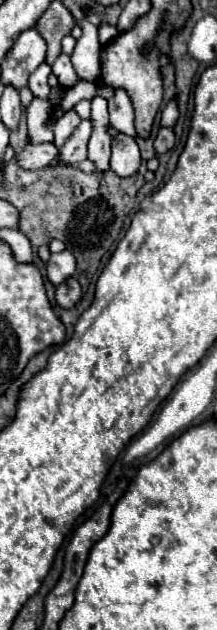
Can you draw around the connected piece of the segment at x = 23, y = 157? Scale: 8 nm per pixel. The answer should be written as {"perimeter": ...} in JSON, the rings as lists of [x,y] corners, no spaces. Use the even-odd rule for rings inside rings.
{"perimeter":[[[40,143],[40,145],[26,145],[18,155],[16,155],[16,163],[22,169],[28,171],[36,171],[46,167],[54,157],[56,157],[56,145],[54,143]]]}

